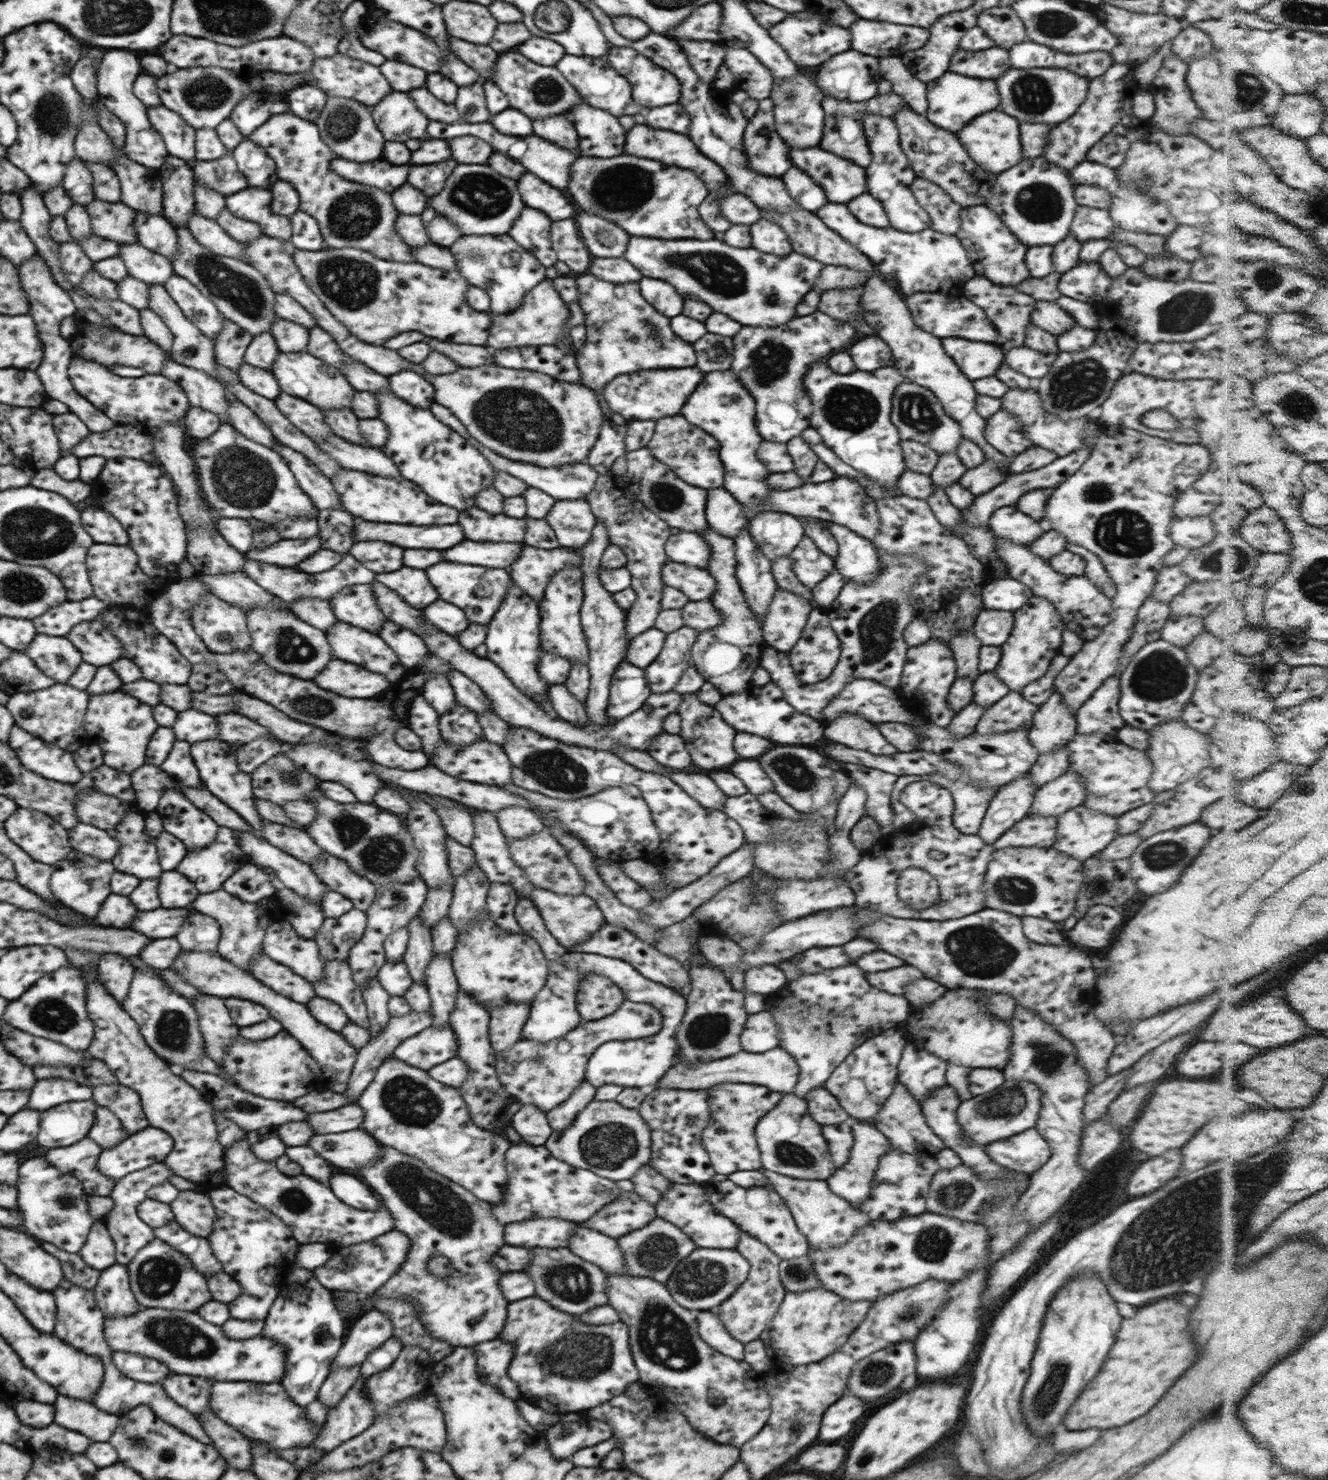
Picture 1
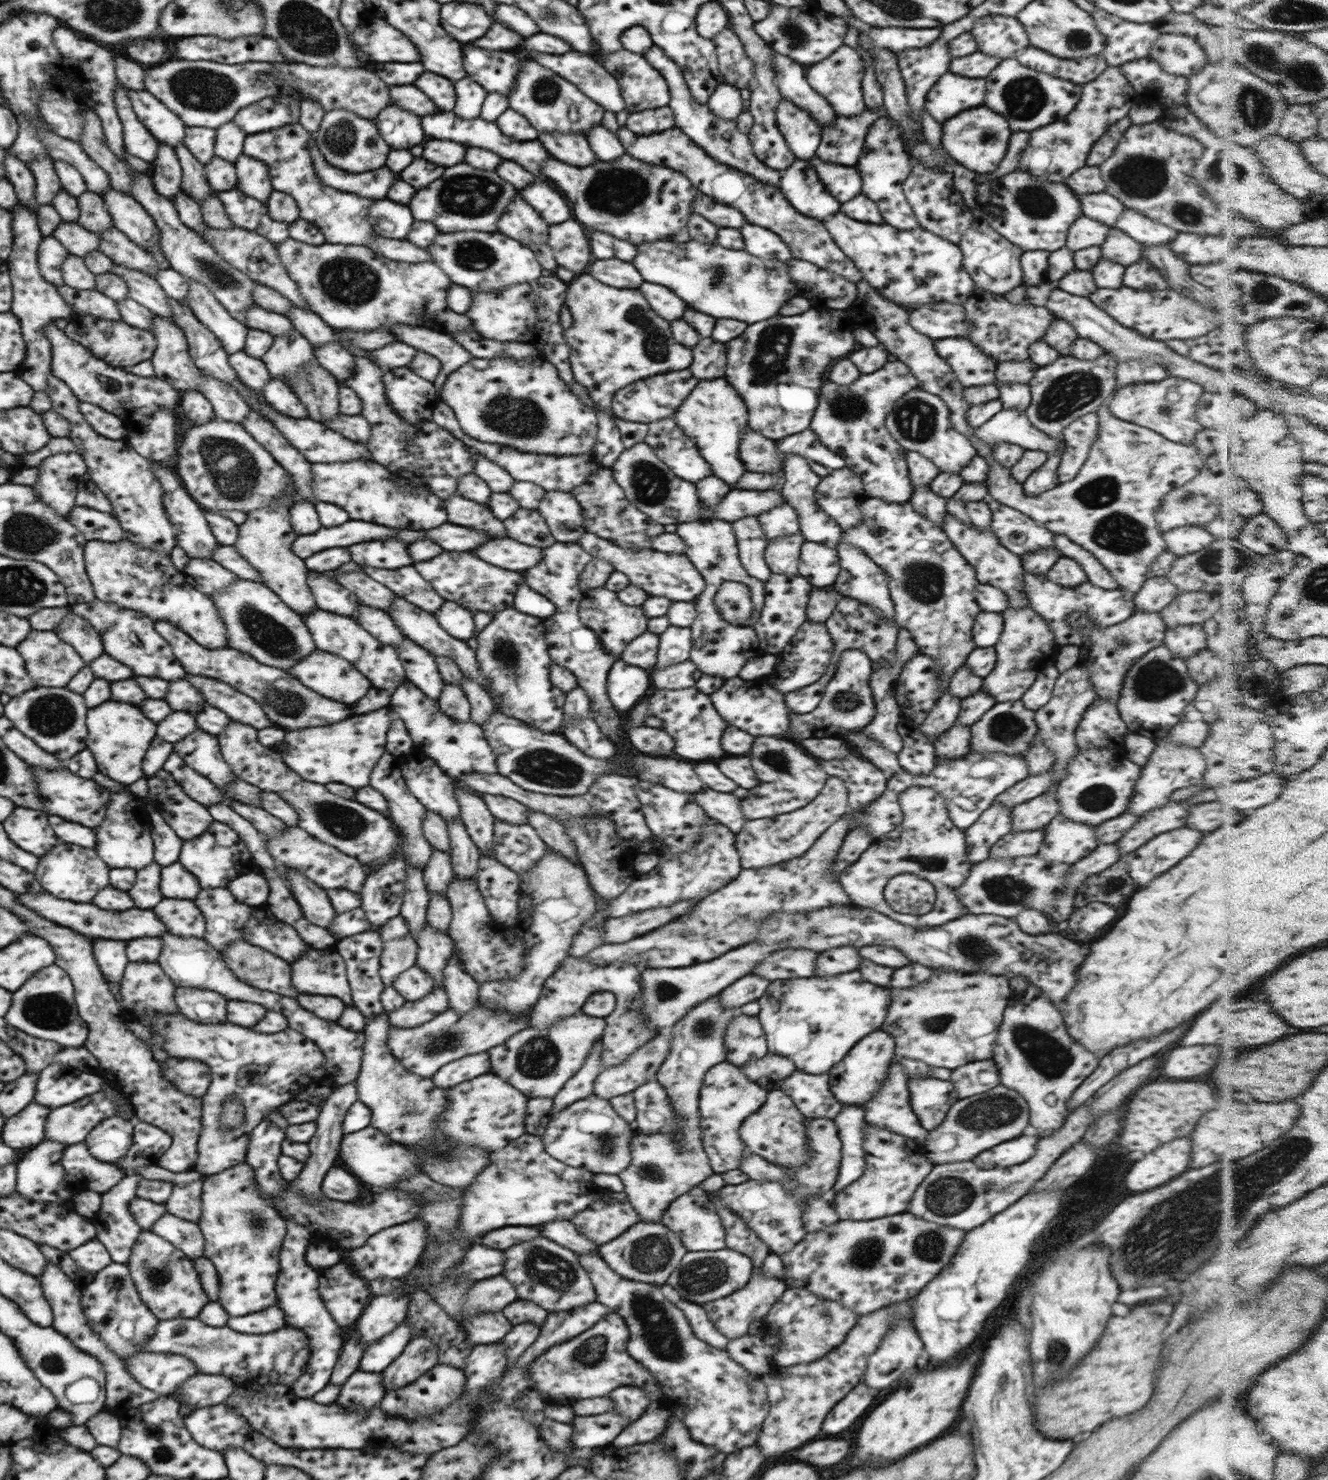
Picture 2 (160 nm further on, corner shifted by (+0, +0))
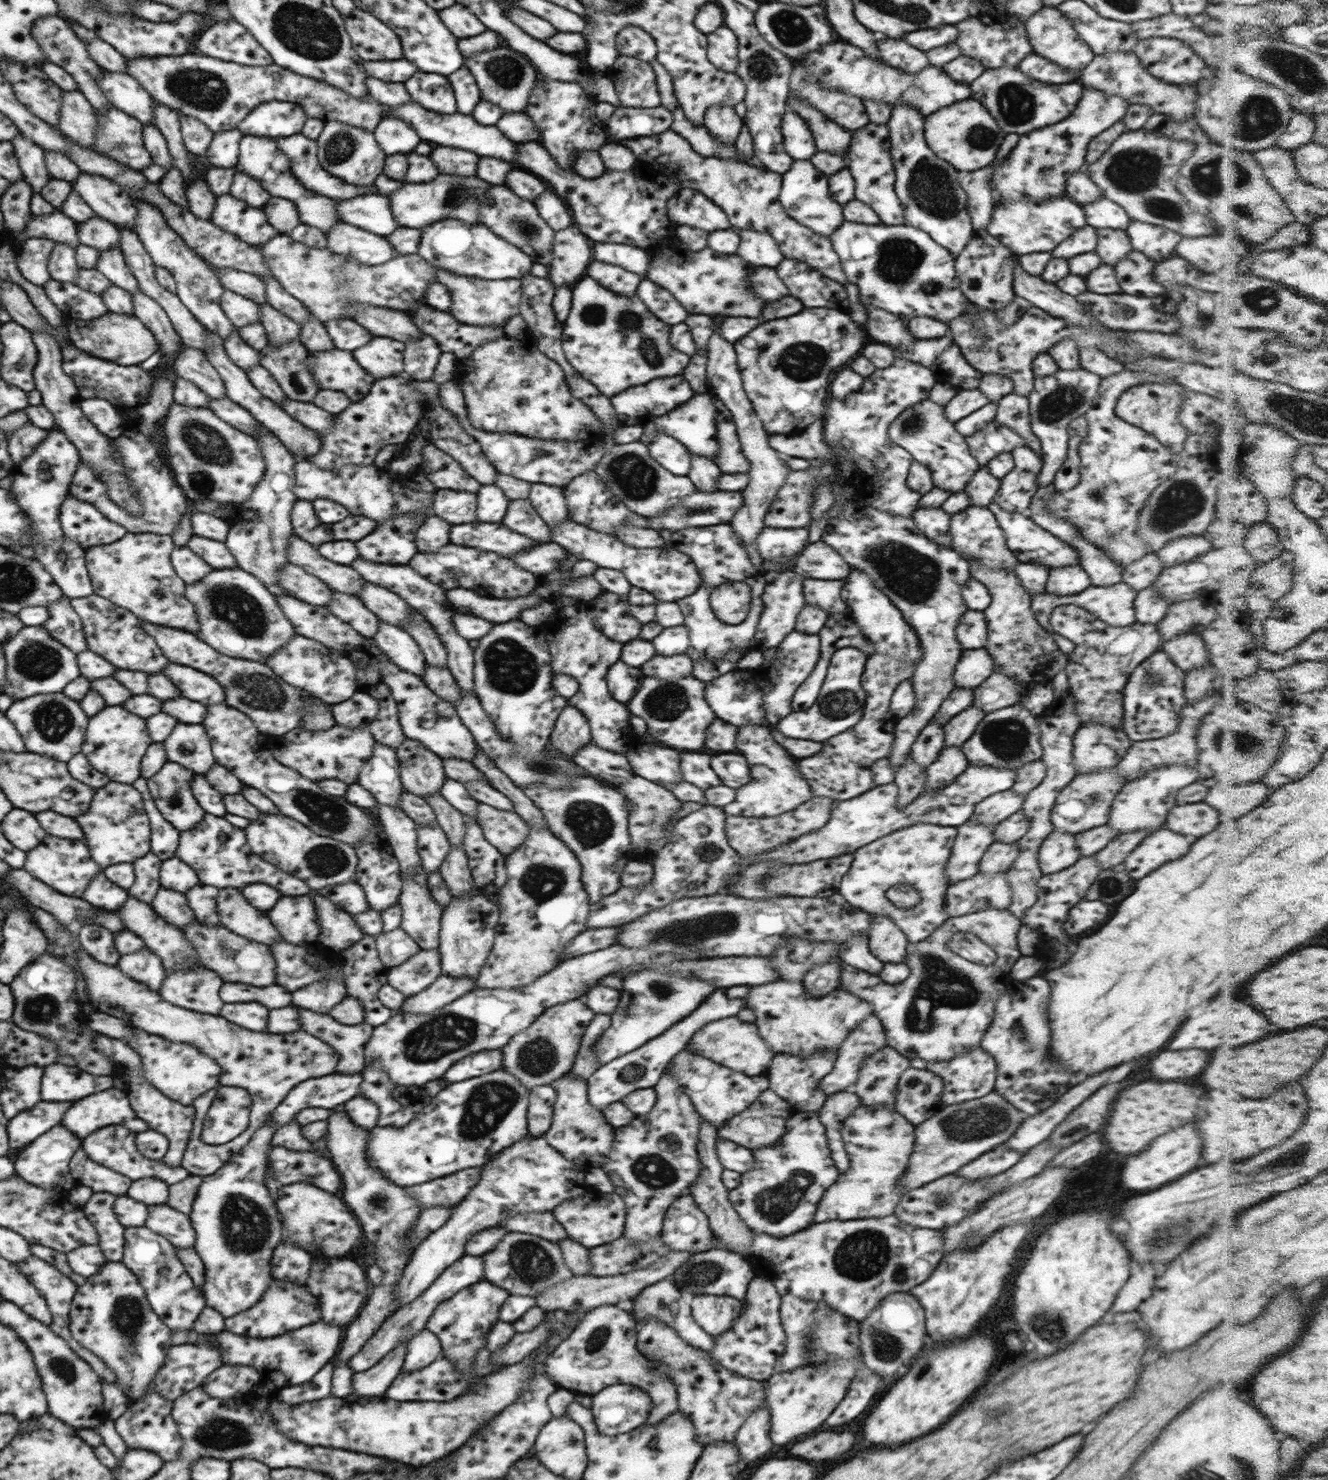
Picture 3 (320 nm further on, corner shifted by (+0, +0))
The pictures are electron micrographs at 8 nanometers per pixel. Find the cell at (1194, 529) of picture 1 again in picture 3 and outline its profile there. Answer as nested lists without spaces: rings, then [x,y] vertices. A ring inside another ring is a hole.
[[[1203,535],[1172,538],[1156,554],[1165,567],[1182,564],[1206,554],[1213,546]]]

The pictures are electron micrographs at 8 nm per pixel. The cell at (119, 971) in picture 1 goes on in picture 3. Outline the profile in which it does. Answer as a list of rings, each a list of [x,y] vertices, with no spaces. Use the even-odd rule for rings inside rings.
[[[81,925],[76,928],[80,948],[91,954],[99,963],[117,966],[121,957],[114,944],[113,932],[98,925]]]

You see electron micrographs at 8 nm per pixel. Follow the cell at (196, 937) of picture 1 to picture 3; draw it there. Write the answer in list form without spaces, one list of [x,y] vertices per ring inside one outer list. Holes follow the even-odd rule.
[[[160,887],[157,892],[157,896],[152,900],[150,905],[167,923],[173,924],[182,930],[188,923],[193,923],[197,918],[195,917],[194,911],[188,907],[188,901],[186,901],[186,896],[184,893],[170,890],[164,887]]]

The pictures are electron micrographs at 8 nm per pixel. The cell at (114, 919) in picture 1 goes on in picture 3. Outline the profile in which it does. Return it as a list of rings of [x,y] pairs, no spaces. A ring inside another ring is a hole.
[[[100,871],[87,884],[82,899],[94,907],[102,908],[106,911],[117,911],[124,906],[128,896],[130,894],[126,889],[110,882],[103,871]]]

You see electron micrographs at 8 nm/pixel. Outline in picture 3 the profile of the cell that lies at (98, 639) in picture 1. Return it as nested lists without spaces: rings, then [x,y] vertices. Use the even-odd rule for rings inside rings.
[[[62,595],[60,600],[50,603],[48,609],[50,618],[44,621],[43,628],[60,644],[78,654],[88,650],[84,626],[78,613],[72,608],[70,597]]]

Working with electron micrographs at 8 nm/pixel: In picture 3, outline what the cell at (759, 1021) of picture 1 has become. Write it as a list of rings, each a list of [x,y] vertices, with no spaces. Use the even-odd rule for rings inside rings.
[[[732,1017],[705,1024],[690,1037],[688,1044],[694,1054],[726,1065],[736,1072],[744,1072],[746,1076],[763,1074],[775,1055],[775,1052],[759,1035],[756,1022],[744,1022]]]

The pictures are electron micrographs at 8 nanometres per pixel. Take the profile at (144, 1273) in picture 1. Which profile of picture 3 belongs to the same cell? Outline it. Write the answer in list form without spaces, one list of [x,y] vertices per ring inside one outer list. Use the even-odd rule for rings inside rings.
[[[146,1226],[125,1227],[125,1230],[126,1244],[121,1263],[138,1277],[152,1310],[171,1330],[188,1331],[193,1328],[194,1322],[207,1304],[200,1289],[193,1283],[182,1261],[177,1257],[176,1248]]]

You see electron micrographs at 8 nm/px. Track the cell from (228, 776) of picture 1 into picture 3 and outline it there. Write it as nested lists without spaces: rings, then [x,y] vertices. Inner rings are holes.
[[[178,723],[162,744],[168,761],[180,764],[195,774],[210,772],[210,768],[217,765],[209,736],[202,724]]]

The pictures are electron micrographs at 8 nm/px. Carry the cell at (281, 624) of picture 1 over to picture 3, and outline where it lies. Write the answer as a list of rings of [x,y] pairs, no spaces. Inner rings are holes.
[[[240,567],[212,569],[198,582],[185,585],[184,596],[193,604],[200,622],[200,639],[228,657],[266,663],[296,638],[291,624],[266,585]]]

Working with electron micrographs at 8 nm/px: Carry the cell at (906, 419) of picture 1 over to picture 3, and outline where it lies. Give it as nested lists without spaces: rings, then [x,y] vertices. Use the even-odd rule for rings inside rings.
[[[929,398],[921,400],[898,414],[898,418],[890,423],[888,434],[892,442],[912,455],[913,460],[927,467],[934,486],[952,493],[962,492],[981,466],[972,456],[965,436],[957,431],[954,423],[946,419],[943,408],[944,406],[934,404]]]

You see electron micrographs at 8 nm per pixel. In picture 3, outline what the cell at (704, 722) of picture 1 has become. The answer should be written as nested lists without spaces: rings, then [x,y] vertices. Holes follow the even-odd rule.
[[[694,675],[674,680],[660,680],[643,676],[640,688],[634,698],[628,702],[629,711],[646,722],[648,734],[662,744],[679,752],[699,752],[704,750],[706,727],[715,716],[714,711],[706,703],[705,684]]]

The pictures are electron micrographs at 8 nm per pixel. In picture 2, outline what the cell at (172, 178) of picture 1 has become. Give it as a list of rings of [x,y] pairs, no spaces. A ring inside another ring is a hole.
[[[158,141],[158,154],[153,162],[150,178],[152,186],[158,194],[168,200],[174,200],[178,192],[182,192],[182,166],[173,148]]]

